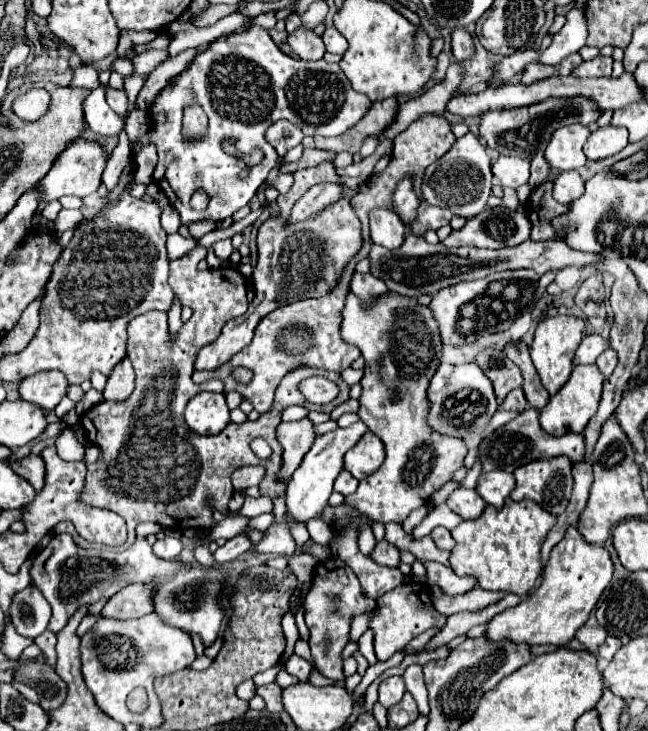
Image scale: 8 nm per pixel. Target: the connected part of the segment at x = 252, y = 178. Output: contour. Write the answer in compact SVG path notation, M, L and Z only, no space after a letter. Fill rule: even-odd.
M251 27L215 39L207 51L199 53L197 59L173 79L171 85L165 85L155 95L151 103L151 127L137 143L133 143L133 155L149 143L157 147L159 163L153 179L163 187L171 205L179 211L183 225L199 219L221 221L247 205L265 183L269 171L277 165L277 151L265 141L265 131L271 123L287 119L293 125L299 125L305 135L333 137L351 129L369 111L369 105L371 101L365 95L353 91L337 63L327 63L325 59L293 59L273 43L265 29ZM191 97L199 101L209 119L207 133L201 139L187 139L181 133L183 107ZM225 139L233 141L241 153L261 149L265 155L245 181L237 177L241 169L245 169L245 163L223 151L221 143ZM197 187L203 187L211 195L205 211L195 211L189 205Z

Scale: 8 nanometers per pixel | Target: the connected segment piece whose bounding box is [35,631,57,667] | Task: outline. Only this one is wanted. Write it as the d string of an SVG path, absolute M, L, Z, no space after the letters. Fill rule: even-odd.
M45 631L43 635L39 635L35 639L35 643L39 645L39 649L45 653L47 663L53 667L55 665L55 643L57 643L57 635L53 631Z

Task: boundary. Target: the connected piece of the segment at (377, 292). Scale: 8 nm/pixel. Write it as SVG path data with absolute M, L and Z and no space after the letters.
M355 273L353 281L351 281L351 291L359 297L363 309L369 309L373 305L373 301L391 293L389 287L371 273Z

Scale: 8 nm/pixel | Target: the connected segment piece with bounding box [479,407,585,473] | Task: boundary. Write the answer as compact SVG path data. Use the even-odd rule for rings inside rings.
M533 407L525 409L513 421L499 427L491 437L487 437L479 445L479 461L483 463L485 473L493 471L493 469L503 469L503 471L513 473L515 469L523 467L531 461L551 459L551 457L559 457L559 455L569 457L573 463L581 463L585 459L585 439L577 433L565 433L561 437L545 433L541 423L539 423L539 411L533 409Z

